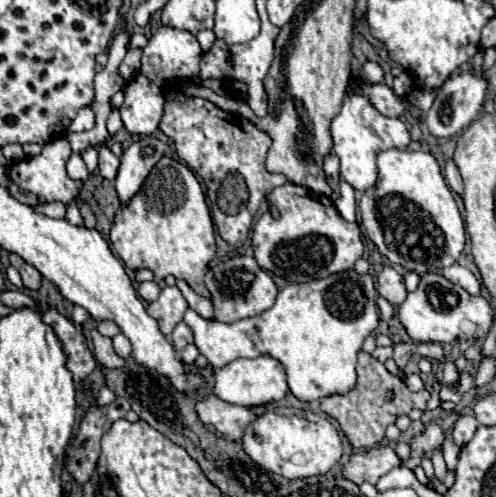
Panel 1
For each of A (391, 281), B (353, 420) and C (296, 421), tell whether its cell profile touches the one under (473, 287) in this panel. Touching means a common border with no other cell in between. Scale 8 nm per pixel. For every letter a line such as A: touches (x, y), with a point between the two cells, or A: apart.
A: apart
B: apart
C: apart

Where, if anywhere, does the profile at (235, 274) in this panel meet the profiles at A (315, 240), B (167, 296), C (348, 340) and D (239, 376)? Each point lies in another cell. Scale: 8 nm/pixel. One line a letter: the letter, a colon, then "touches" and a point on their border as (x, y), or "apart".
A: touches (259, 265)
B: apart
C: touches (249, 316)
D: apart

